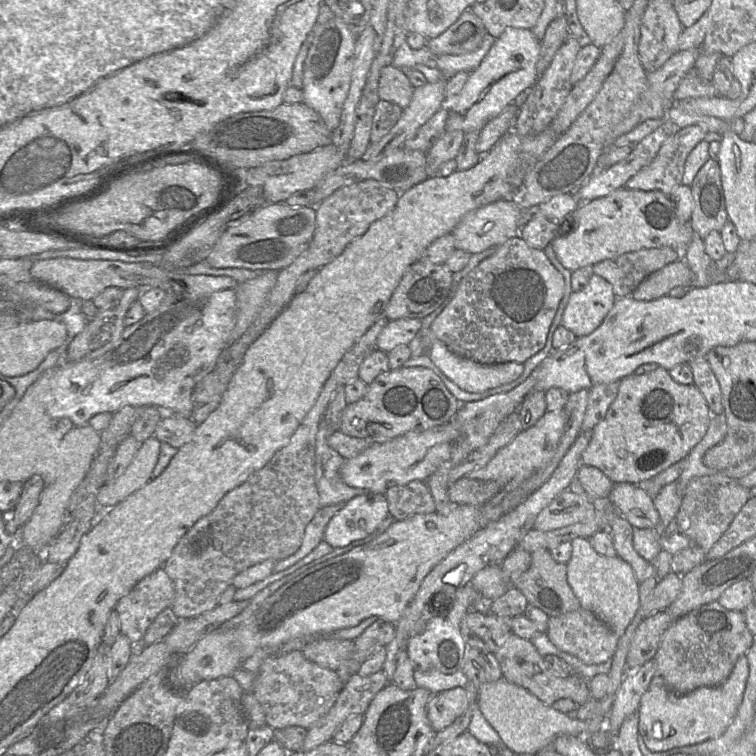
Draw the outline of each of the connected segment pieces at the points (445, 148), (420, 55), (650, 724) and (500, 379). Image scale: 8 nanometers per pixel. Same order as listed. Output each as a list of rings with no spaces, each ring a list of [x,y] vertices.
[[[462,130],[445,131],[426,153],[426,171],[429,177],[438,175],[441,167],[454,159],[462,145],[465,132]]]
[[[486,33],[480,47],[459,55],[436,55],[427,46],[412,49],[407,39],[396,51],[392,65],[413,68],[422,72],[429,83],[449,80],[460,71],[472,72],[482,62],[495,43],[495,38]]]
[[[745,655],[737,660],[723,684],[699,687],[685,694],[670,691],[662,678],[655,675],[647,691],[642,695],[638,709],[639,733],[646,747],[652,752],[663,752],[716,739],[723,735],[741,705],[748,675],[749,664]]]
[[[439,340],[429,346],[428,356],[452,382],[469,393],[486,392],[508,384],[521,375],[524,367],[518,362],[480,364],[454,354]]]

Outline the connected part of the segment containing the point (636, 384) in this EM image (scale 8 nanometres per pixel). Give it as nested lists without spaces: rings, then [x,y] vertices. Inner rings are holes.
[[[662,367],[644,375],[633,373],[619,381],[615,400],[603,419],[591,431],[591,439],[582,453],[581,464],[598,468],[614,484],[637,485],[683,460],[705,435],[710,419],[708,404],[694,384],[683,385],[674,381]]]

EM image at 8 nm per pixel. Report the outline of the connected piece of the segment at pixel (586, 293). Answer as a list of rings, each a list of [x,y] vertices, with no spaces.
[[[593,273],[582,290],[570,294],[561,325],[577,338],[587,336],[600,326],[616,299],[612,285]]]

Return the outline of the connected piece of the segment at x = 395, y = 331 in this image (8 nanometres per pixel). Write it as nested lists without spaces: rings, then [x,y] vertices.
[[[421,319],[388,321],[376,340],[376,349],[389,353],[400,345],[408,345],[421,329]]]

